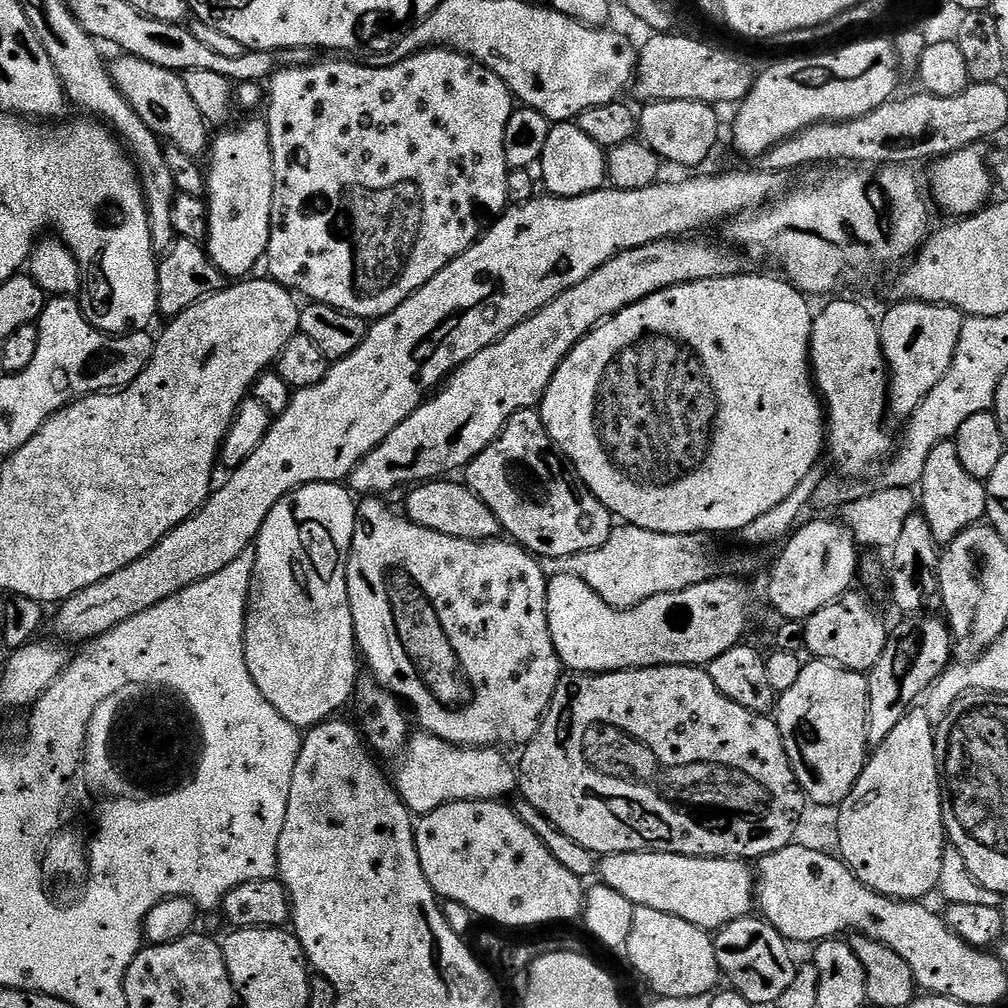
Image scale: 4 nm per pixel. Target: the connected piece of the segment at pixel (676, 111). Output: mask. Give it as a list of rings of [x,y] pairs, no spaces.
[[[654,100],[643,105],[638,112],[638,136],[659,154],[661,161],[681,164],[696,170],[711,154],[720,140],[720,120],[711,104],[685,100]]]

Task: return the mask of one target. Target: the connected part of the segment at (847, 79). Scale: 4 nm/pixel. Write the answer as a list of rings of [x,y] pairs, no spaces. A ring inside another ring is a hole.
[[[891,39],[860,40],[825,56],[780,60],[761,76],[759,73],[746,99],[739,101],[732,140],[742,155],[759,158],[774,145],[815,124],[862,118],[897,95],[896,72],[898,61]]]

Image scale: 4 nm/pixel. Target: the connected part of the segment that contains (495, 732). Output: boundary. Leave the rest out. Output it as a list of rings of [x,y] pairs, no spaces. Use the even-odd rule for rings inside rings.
[[[364,498],[356,505],[356,525],[354,526],[354,538],[352,539],[352,549],[348,555],[348,597],[350,598],[350,610],[354,618],[354,630],[356,631],[356,646],[362,653],[362,660],[368,663],[371,679],[375,680],[381,688],[391,692],[397,700],[405,705],[413,704],[416,707],[416,720],[420,723],[419,727],[425,732],[434,734],[438,738],[442,738],[451,744],[457,744],[463,748],[491,748],[493,746],[504,746],[500,744],[517,744],[523,746],[529,744],[534,738],[534,734],[539,730],[544,716],[548,712],[550,702],[556,693],[556,687],[562,675],[562,665],[558,654],[554,650],[554,638],[550,634],[550,626],[548,625],[548,615],[546,614],[546,602],[548,601],[548,581],[549,577],[545,576],[540,560],[527,552],[525,548],[521,548],[515,542],[509,542],[504,538],[494,540],[463,540],[462,538],[450,538],[446,534],[438,534],[434,530],[426,530],[422,526],[409,522],[407,515],[401,514],[399,511],[391,512],[384,505],[385,501],[380,498]]]

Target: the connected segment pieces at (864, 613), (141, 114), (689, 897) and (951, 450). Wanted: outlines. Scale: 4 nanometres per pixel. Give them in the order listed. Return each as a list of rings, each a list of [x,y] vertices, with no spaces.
[[[849,590],[834,602],[822,606],[813,616],[803,621],[807,655],[817,660],[826,660],[851,672],[871,672],[873,666],[882,658],[890,635],[889,625],[884,625],[876,608],[857,590]]]
[[[120,54],[117,57],[110,64],[112,80],[130,102],[138,118],[142,118],[142,122],[146,122],[146,126],[150,126],[150,130],[154,130],[161,141],[182,150],[182,154],[190,154],[193,158],[203,157],[210,148],[210,125],[204,119],[202,110],[194,106],[194,98],[190,98],[186,90],[183,75],[162,66],[154,66],[154,62],[146,62],[137,56]]]
[[[615,852],[598,864],[599,879],[618,890],[633,906],[662,910],[705,930],[719,930],[754,908],[754,872],[743,860],[719,860],[705,856],[679,856],[669,852]]]
[[[955,439],[946,442],[938,442],[934,451],[926,461],[926,470],[922,470],[922,482],[918,486],[918,508],[929,523],[930,531],[937,545],[947,546],[962,534],[970,526],[981,523],[988,515],[988,490],[985,481],[974,478],[974,474],[968,473],[958,458]]]

